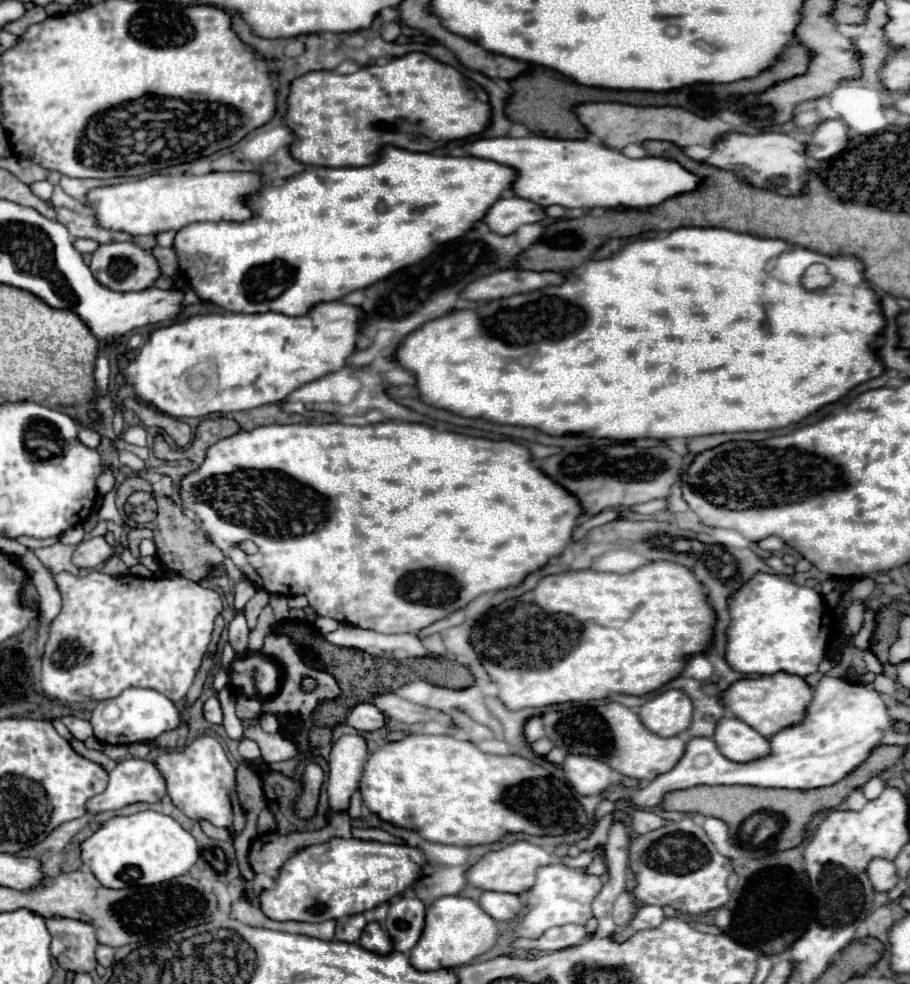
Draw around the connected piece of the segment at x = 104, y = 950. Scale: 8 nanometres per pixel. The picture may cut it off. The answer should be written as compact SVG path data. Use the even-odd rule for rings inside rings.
M98 946L96 948L96 958L98 958L98 962L104 966L104 968L108 968L108 966L112 966L112 962L114 962L114 948L110 948L110 946Z

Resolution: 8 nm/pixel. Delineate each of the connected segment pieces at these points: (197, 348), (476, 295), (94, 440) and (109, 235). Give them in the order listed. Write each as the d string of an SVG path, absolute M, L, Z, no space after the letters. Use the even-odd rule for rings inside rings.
M344 302L316 304L306 316L286 316L278 312L204 314L152 332L142 352L132 362L124 356L118 358L118 368L140 398L174 418L250 410L266 404L278 404L300 386L330 372L350 368L350 356L356 352L356 338L360 336L362 322L364 312L360 312L358 306Z
M500 270L492 276L484 276L464 292L462 298L470 300L498 300L514 294L528 294L544 286L560 286L564 282L560 272L534 272L534 270Z
M88 426L80 428L80 432L78 432L78 440L80 440L84 446L88 446L88 448L96 448L96 446L100 444L100 436L98 436L98 432L94 432L94 430L88 428Z
M56 208L56 222L68 228L72 238L92 238L98 244L104 242L116 242L116 240L132 240L130 234L124 232L112 232L108 228L102 228L92 214L86 212L72 212L68 208Z

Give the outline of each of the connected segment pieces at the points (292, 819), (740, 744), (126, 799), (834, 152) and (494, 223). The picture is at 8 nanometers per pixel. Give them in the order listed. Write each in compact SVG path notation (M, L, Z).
M270 770L262 774L262 782L264 782L264 796L268 802L268 808L276 816L278 834L290 834L298 830L320 830L326 826L326 818L322 810L318 810L308 820L302 820L294 814L294 802L300 796L300 786L296 784L296 790L294 790L292 778Z
M722 718L714 732L720 752L734 762L752 762L770 754L770 740L738 718Z
M126 758L126 760L128 762L118 762L118 766L110 772L110 782L106 792L88 800L88 812L118 810L134 802L160 802L166 796L166 780L154 762L144 758Z
M826 120L814 132L814 140L808 144L808 152L812 152L812 158L828 160L838 156L842 150L846 150L850 140L852 136L846 122Z
M508 194L488 210L484 222L492 228L492 232L510 236L518 230L518 226L540 222L544 218L546 212L540 204L532 204L532 200L524 200L520 196Z

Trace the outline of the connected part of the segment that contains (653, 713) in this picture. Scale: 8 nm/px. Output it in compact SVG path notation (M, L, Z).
M666 690L640 708L640 720L658 736L678 736L692 722L692 700L682 690Z

